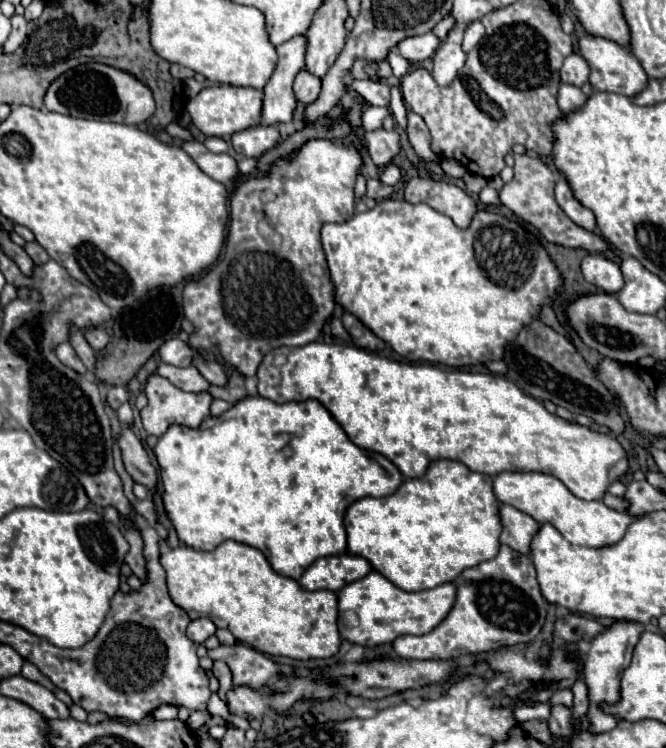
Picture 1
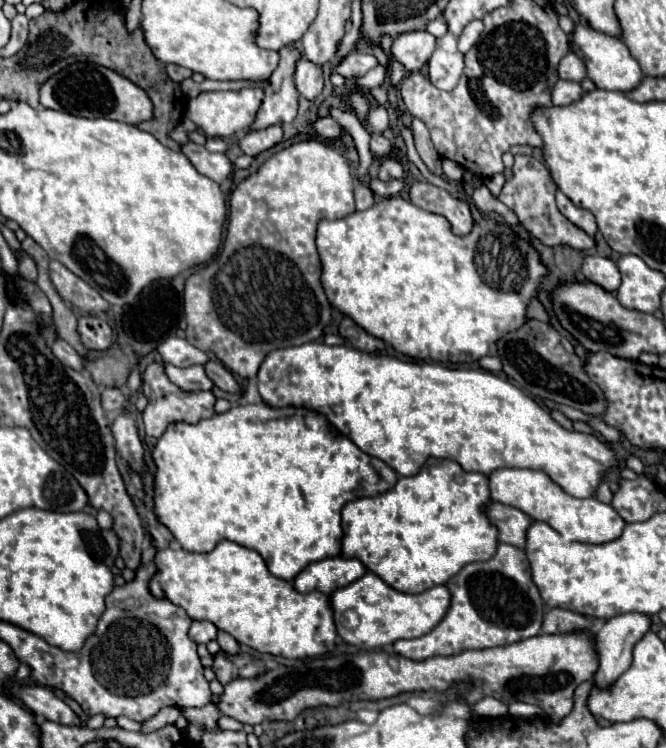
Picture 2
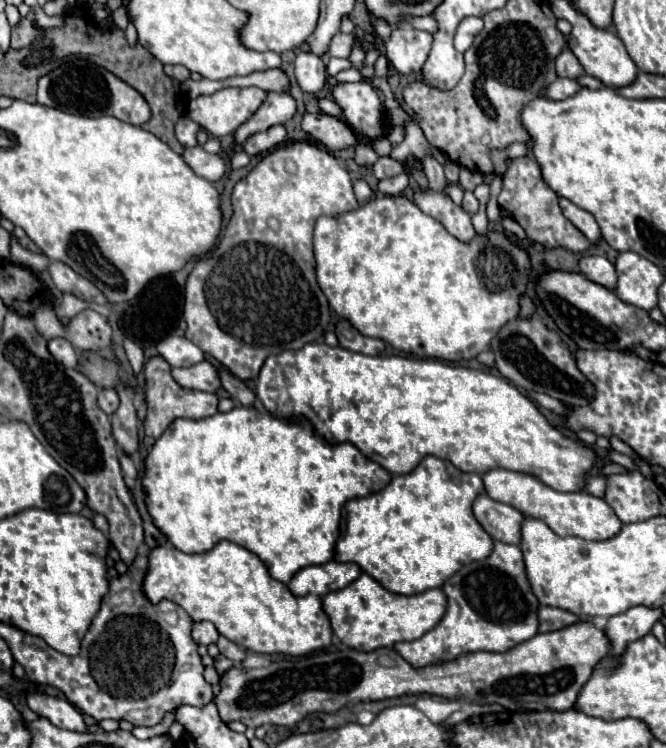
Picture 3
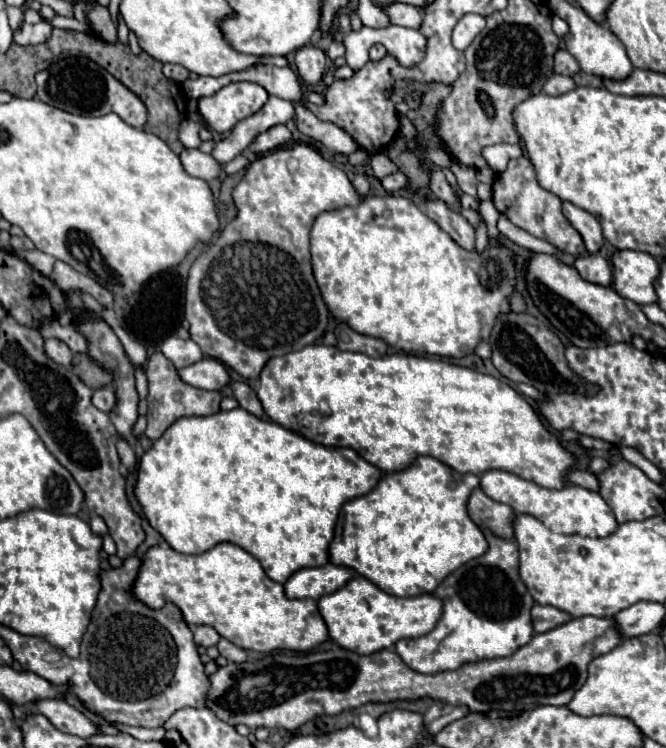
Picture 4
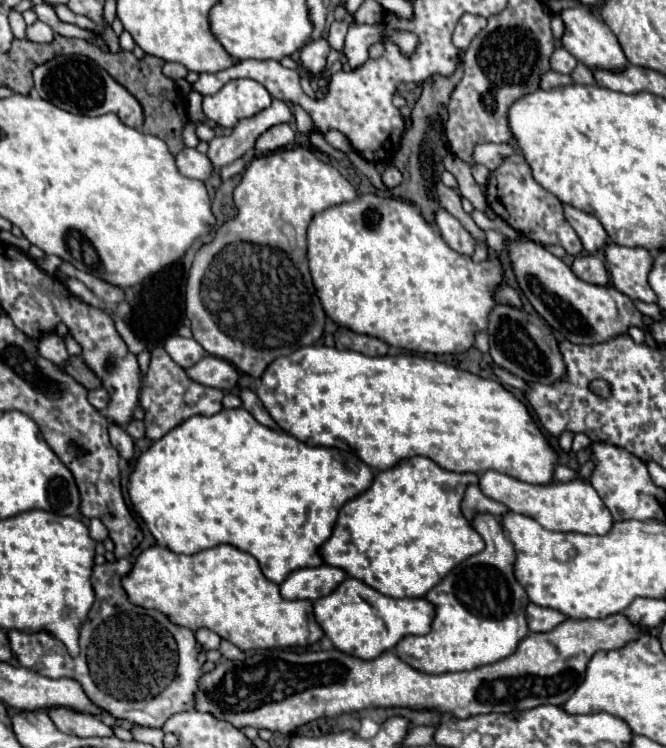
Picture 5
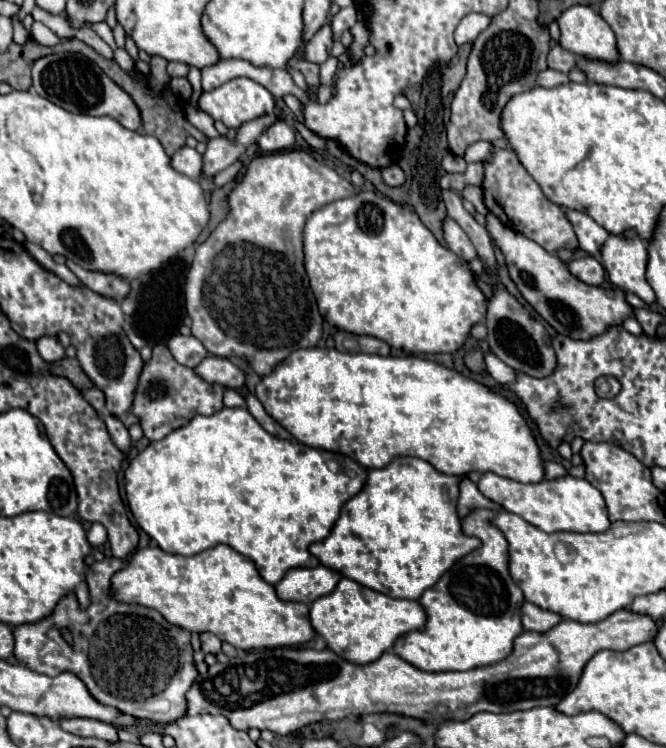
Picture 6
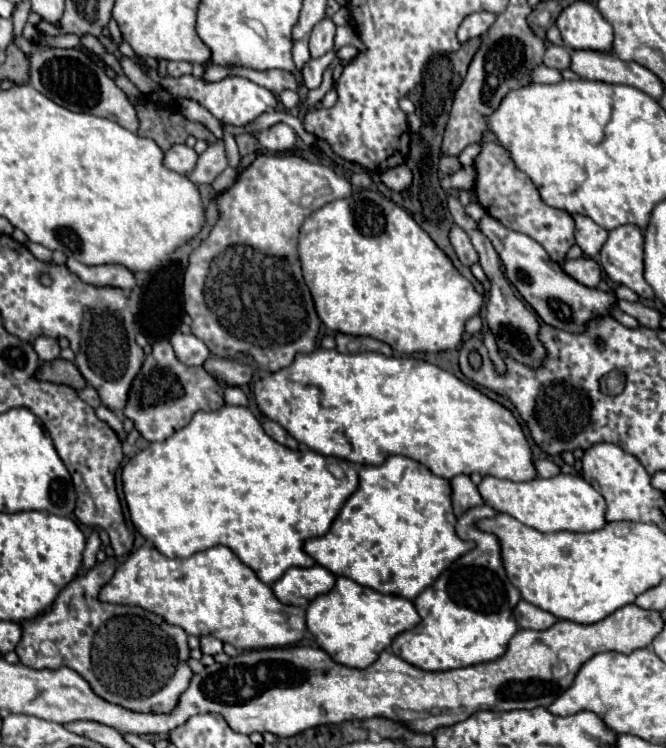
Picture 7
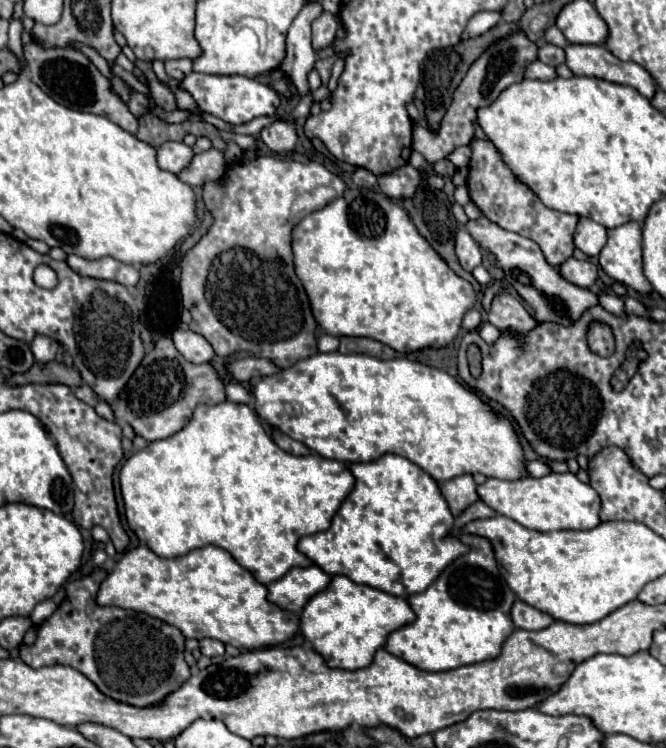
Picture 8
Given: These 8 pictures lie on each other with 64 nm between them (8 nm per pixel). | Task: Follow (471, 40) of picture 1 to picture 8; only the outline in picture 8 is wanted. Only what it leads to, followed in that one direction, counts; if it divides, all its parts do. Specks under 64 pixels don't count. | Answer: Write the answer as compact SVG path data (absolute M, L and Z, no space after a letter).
M478 12L476 16L472 16L462 32L462 40L466 38L476 38L484 32L488 32L490 28L494 28L500 22L500 12Z

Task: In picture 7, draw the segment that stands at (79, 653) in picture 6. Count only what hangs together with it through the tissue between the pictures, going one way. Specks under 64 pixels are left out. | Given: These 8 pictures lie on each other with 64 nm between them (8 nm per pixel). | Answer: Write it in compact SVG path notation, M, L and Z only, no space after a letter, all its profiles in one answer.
M106 558L98 562L92 570L84 576L72 580L56 598L52 608L38 618L22 622L22 638L16 646L16 654L20 662L34 670L56 670L68 666L76 670L90 688L104 698L106 702L118 704L132 712L152 712L152 714L168 714L176 708L180 694L188 688L192 680L192 670L188 666L190 648L188 648L188 634L180 626L168 624L162 616L148 612L140 606L120 606L108 604L98 600L100 588L108 582L116 570L116 560Z

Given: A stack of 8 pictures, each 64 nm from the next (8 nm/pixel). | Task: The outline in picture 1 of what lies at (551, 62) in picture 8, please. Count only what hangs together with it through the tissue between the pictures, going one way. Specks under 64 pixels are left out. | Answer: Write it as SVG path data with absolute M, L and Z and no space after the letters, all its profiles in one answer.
M570 54L560 68L562 82L578 86L578 88L588 82L588 74L590 74L590 66L580 54Z

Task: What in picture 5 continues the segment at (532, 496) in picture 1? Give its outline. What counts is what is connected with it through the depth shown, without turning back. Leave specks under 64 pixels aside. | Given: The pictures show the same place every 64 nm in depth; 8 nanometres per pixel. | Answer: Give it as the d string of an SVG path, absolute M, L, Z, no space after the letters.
M488 470L480 476L480 490L496 500L506 504L512 512L524 514L534 518L540 526L546 530L556 530L556 532L580 532L580 534L608 534L614 520L610 510L604 506L602 498L598 492L582 480L574 482L552 482L546 486L536 486L528 482L520 482L508 474Z

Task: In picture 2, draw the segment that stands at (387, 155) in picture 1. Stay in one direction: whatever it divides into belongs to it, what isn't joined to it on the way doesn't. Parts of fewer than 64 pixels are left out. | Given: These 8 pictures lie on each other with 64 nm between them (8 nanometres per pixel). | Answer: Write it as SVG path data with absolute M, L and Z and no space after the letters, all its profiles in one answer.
M372 134L372 138L370 138L370 152L372 152L374 160L386 158L390 154L390 140L384 134Z

